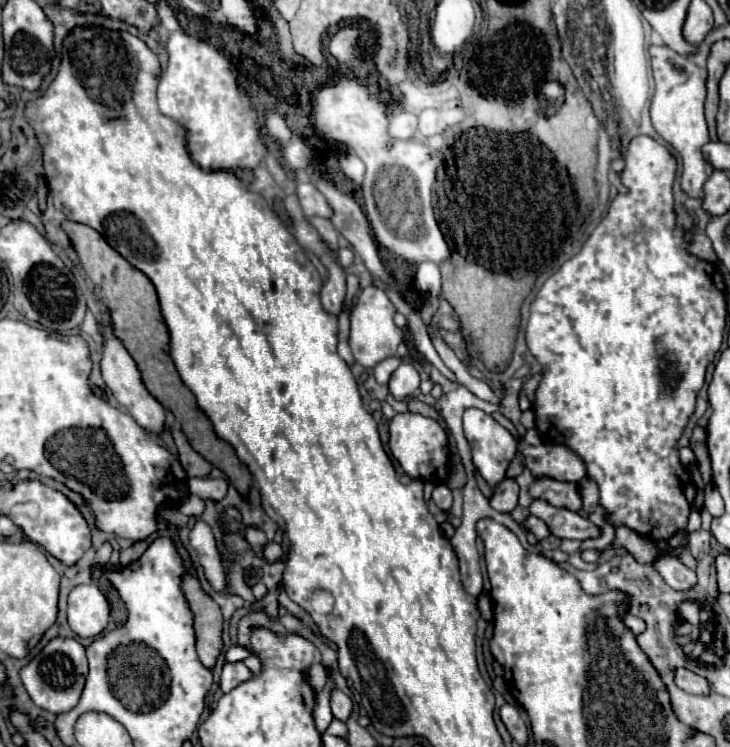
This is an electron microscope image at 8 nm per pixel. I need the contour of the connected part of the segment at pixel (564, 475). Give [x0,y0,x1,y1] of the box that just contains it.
[518,440,586,482]

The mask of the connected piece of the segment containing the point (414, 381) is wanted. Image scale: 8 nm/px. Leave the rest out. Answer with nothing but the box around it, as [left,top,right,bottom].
[388,362,420,400]

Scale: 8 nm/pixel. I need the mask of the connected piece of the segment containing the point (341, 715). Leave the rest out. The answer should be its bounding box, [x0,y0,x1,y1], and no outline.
[330,690,352,722]

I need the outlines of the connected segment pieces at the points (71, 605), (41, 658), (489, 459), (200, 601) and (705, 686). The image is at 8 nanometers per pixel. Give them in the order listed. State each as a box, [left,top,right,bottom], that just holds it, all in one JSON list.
[[68,584,110,638],[22,638,88,714],[464,408,518,486],[182,576,222,668],[676,668,712,694]]

